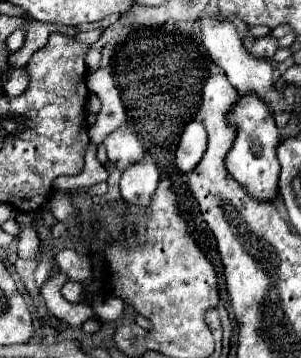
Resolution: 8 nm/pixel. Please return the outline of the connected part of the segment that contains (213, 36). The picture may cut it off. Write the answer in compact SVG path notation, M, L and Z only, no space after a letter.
M205 17L201 19L201 41L205 45L205 49L209 51L211 59L225 71L225 75L229 77L231 85L237 89L237 91L255 91L273 111L279 111L285 107L285 95L283 91L277 91L273 87L273 69L267 61L263 59L257 59L253 55L249 55L243 47L243 41L235 29L235 25L231 21L221 21L221 19L215 19L215 17Z

